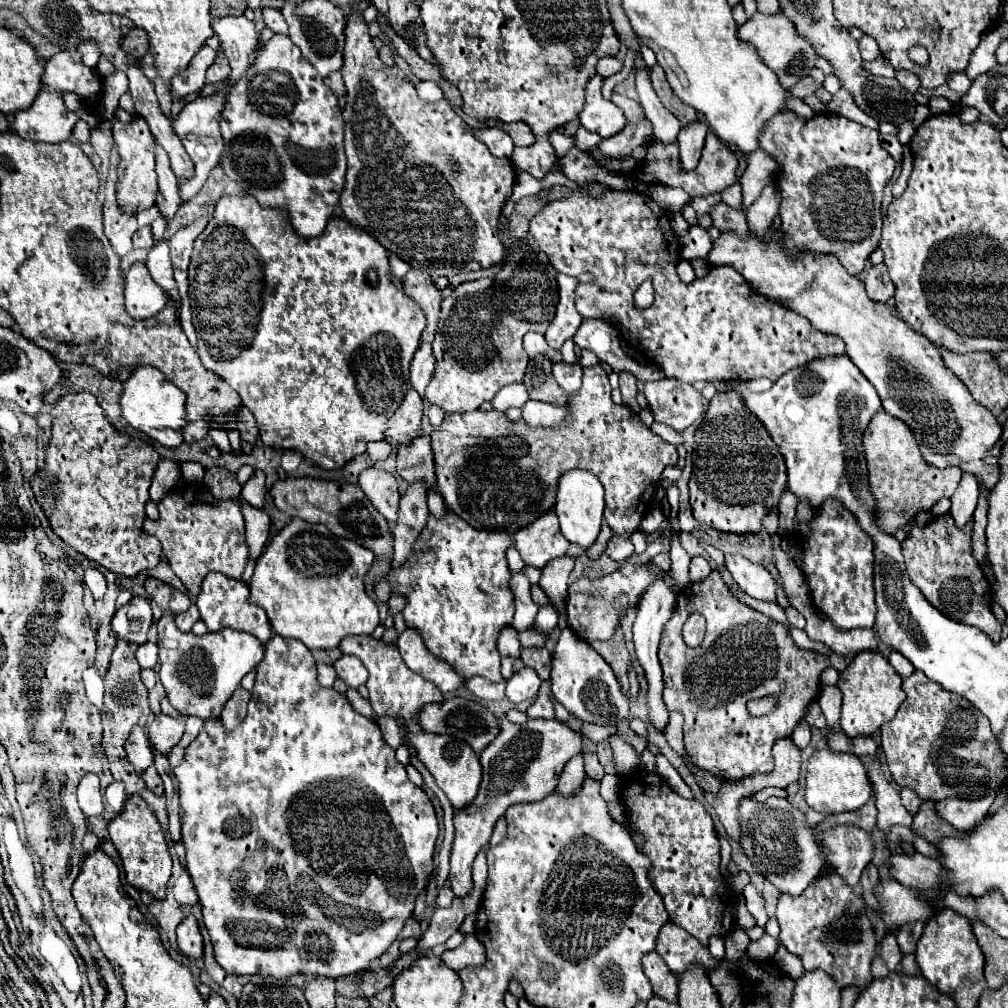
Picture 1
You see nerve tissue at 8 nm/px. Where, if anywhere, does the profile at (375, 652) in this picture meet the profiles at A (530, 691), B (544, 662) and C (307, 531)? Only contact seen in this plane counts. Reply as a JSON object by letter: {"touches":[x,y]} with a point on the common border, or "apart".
{"A":"apart","B":"apart","C":{"touches":[353,634]}}

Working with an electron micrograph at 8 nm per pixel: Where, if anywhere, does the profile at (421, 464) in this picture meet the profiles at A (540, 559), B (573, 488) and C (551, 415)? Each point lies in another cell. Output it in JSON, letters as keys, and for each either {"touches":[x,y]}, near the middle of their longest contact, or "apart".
{"A":"apart","B":"apart","C":"apart"}

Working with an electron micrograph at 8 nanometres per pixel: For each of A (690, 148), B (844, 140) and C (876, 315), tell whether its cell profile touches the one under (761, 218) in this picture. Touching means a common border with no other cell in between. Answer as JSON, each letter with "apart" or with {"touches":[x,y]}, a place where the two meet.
{"A":"apart","B":{"touches":[780,196]},"C":{"touches":[759,237]}}

